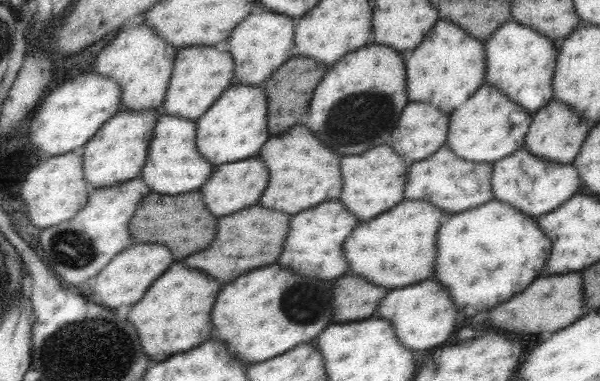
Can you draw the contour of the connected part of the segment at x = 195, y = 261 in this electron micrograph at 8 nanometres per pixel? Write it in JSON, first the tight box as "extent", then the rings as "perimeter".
{"extent":[187,206,289,284],"perimeter":[[[251,206],[247,210],[239,210],[239,212],[219,220],[219,228],[217,228],[217,236],[215,236],[213,244],[207,250],[189,256],[187,266],[199,268],[205,274],[211,274],[211,278],[219,280],[221,284],[227,284],[251,268],[259,268],[259,266],[277,262],[281,256],[281,250],[283,250],[287,230],[289,230],[289,214],[285,214],[285,212],[267,210],[261,206]]]}

